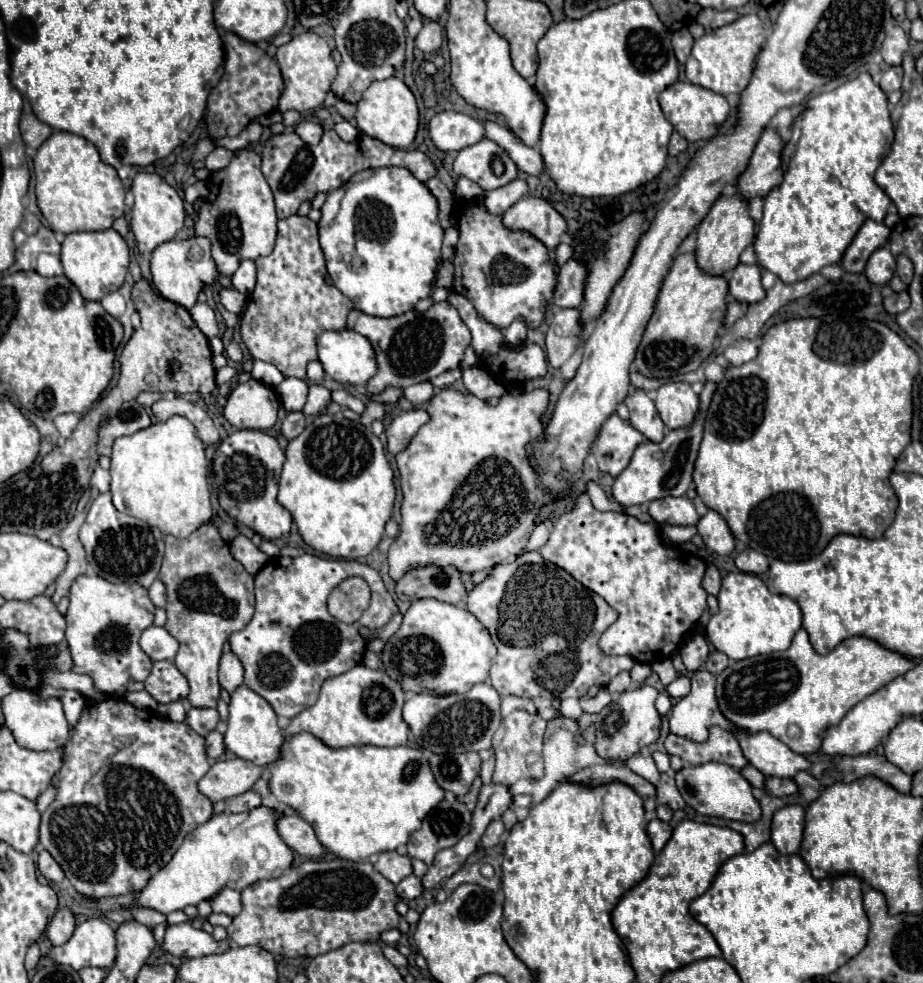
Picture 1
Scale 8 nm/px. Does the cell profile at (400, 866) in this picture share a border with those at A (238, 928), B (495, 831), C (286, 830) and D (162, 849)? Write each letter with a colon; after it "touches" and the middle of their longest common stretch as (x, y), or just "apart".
A: touches (383, 875)
B: apart
C: apart
D: apart

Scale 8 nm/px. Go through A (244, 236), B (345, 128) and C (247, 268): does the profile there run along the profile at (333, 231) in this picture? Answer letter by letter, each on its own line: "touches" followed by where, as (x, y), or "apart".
A: apart
B: apart
C: apart

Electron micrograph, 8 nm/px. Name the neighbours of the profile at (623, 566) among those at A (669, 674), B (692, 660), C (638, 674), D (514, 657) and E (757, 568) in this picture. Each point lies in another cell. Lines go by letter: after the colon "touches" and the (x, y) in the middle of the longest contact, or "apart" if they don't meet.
A: touches (661, 660)
B: touches (684, 641)
C: touches (643, 662)
D: touches (578, 580)
E: apart

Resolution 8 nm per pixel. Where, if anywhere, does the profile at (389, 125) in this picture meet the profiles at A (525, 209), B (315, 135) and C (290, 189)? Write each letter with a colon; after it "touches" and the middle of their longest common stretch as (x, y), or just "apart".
A: apart
B: apart
C: touches (383, 142)

